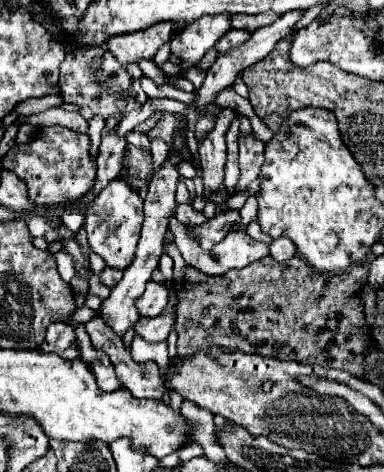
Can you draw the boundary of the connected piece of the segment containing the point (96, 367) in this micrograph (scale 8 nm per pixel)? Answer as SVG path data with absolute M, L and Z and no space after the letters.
M79 323L75 327L75 333L77 340L79 340L79 346L81 346L81 356L83 356L85 362L91 362L91 370L97 376L99 388L107 390L107 392L121 388L121 380L115 374L113 362L107 360L107 354L101 354L99 350L93 348L91 338L87 338L87 332L83 323Z

